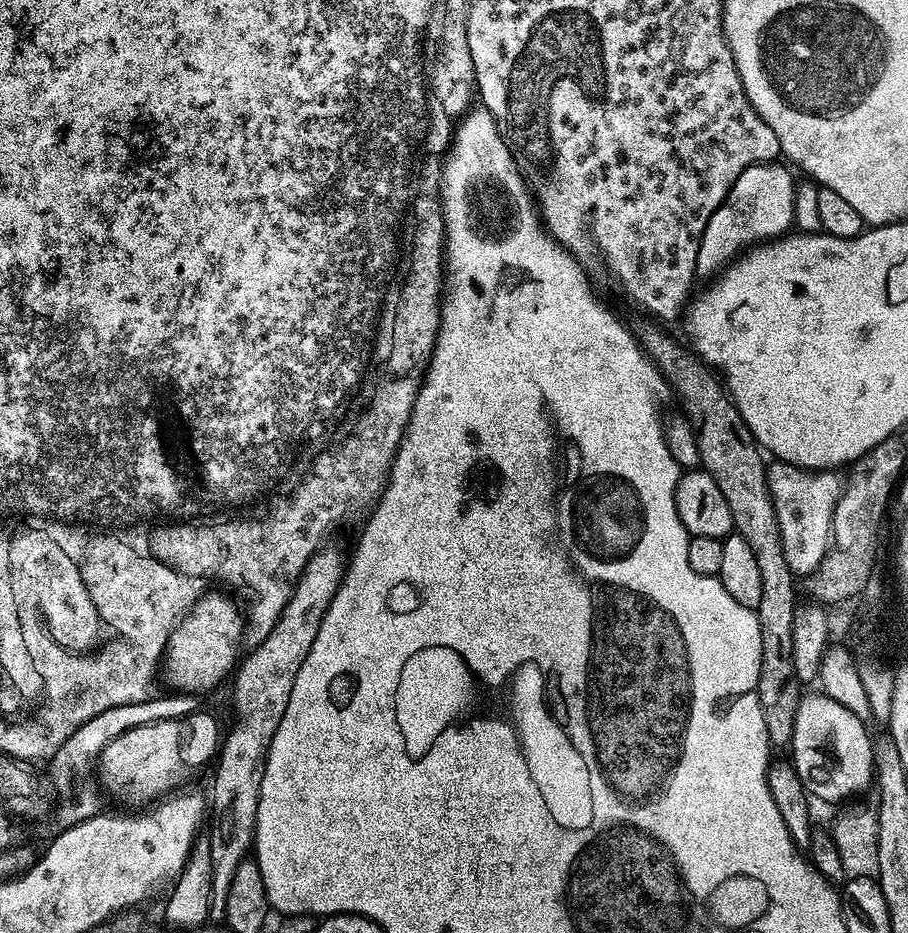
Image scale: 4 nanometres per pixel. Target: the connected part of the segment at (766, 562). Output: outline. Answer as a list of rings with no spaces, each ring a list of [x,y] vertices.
[[[648,332],[642,336],[642,347],[651,357],[652,363],[671,382],[675,391],[677,388],[684,398],[689,412],[687,415],[694,421],[703,471],[708,472],[710,478],[718,482],[718,490],[726,494],[732,527],[739,536],[746,538],[750,550],[754,550],[758,574],[762,578],[762,598],[758,598],[758,606],[754,610],[762,634],[762,662],[756,693],[762,706],[762,718],[766,718],[769,745],[773,749],[787,749],[792,743],[794,718],[798,714],[802,695],[802,681],[798,678],[798,670],[794,670],[794,614],[798,607],[798,580],[783,554],[782,530],[779,529],[775,503],[768,489],[765,457],[752,439],[736,405],[726,395],[721,381],[715,375],[710,376],[703,363],[695,364],[680,349],[680,344],[674,337],[662,332]]]

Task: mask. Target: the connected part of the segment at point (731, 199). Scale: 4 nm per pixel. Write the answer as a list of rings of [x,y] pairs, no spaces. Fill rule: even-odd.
[[[769,162],[755,164],[746,170],[742,170],[742,174],[738,174],[738,182],[734,182],[730,194],[726,194],[722,206],[718,206],[718,210],[714,210],[710,222],[706,222],[706,230],[702,234],[698,246],[697,277],[703,278],[703,276],[712,275],[715,277],[717,274],[723,273],[745,250],[751,249],[753,246],[763,245],[765,242],[772,242],[784,236],[793,227],[797,181],[792,180],[793,169],[788,168],[783,168],[780,162]]]

